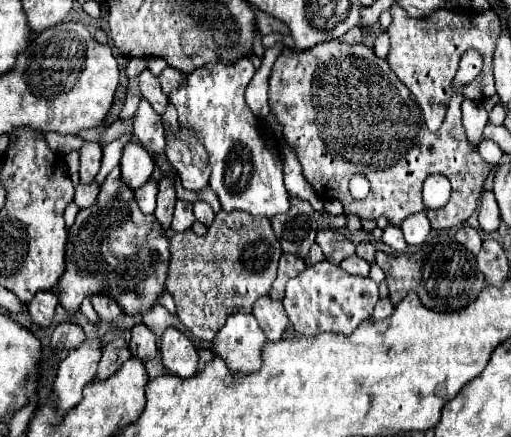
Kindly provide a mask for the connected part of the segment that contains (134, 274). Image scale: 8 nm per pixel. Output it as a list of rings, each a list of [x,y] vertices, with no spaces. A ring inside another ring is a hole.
[[[115,167],[107,179],[101,185],[97,201],[89,209],[81,209],[77,213],[75,225],[69,227],[69,237],[65,245],[65,273],[61,275],[57,289],[59,289],[59,303],[63,309],[73,317],[77,309],[81,307],[83,299],[89,295],[105,293],[109,299],[115,299],[119,307],[127,315],[145,315],[153,309],[153,305],[159,301],[161,293],[165,291],[165,279],[167,269],[171,263],[171,251],[169,251],[169,235],[163,233],[163,227],[159,227],[159,221],[155,217],[151,219],[151,231],[147,233],[145,241],[141,245],[135,245],[135,255],[131,257],[117,257],[109,249],[109,227],[113,225],[113,213],[117,205],[133,205],[133,189],[129,189],[125,183],[121,183],[121,169]],[[89,213],[101,215],[97,219],[87,219]]]

